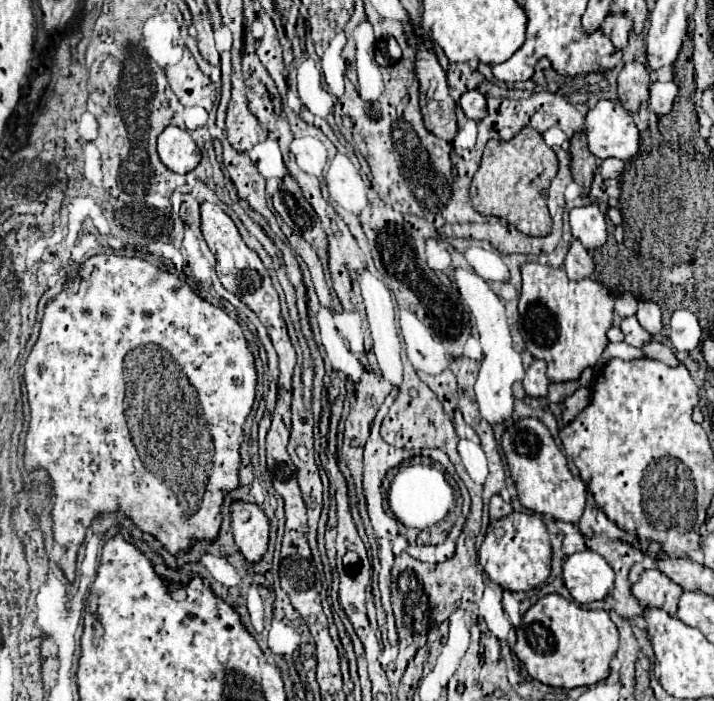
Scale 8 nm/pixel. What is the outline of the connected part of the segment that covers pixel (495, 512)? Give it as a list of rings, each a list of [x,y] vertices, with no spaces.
[[[494,495],[492,499],[490,499],[490,519],[494,521],[494,519],[500,519],[500,517],[506,517],[506,515],[510,515],[512,513],[512,505],[510,503],[506,503],[500,495]]]

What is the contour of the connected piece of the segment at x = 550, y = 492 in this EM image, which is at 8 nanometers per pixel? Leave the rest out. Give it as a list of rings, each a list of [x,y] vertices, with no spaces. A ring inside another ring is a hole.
[[[522,417],[516,423],[508,425],[502,433],[502,449],[520,503],[526,509],[536,513],[548,513],[554,519],[562,519],[568,523],[578,523],[584,511],[586,483],[570,473],[566,457],[556,447],[548,427],[540,419]]]

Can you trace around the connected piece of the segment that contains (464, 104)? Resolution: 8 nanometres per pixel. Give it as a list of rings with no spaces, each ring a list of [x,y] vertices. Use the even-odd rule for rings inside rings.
[[[466,91],[462,97],[460,97],[460,107],[462,111],[466,113],[468,119],[474,119],[474,121],[480,121],[488,115],[488,107],[486,107],[486,97],[480,93],[480,91]]]

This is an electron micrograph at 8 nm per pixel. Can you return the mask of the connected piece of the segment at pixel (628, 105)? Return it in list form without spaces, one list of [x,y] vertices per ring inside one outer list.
[[[626,63],[618,73],[618,101],[628,111],[638,111],[638,107],[648,99],[648,69],[646,65]]]

